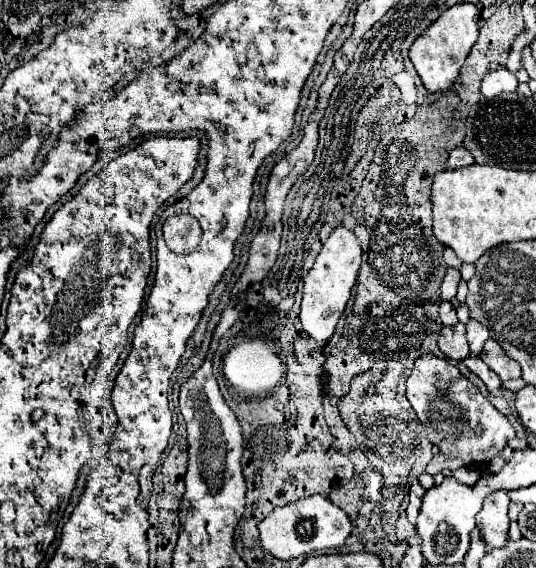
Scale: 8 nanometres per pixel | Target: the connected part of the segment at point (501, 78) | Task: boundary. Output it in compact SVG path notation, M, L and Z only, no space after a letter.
M498 68L496 72L486 74L482 80L482 94L486 98L494 98L502 92L516 92L516 88L518 80L512 72L508 72L508 68Z

